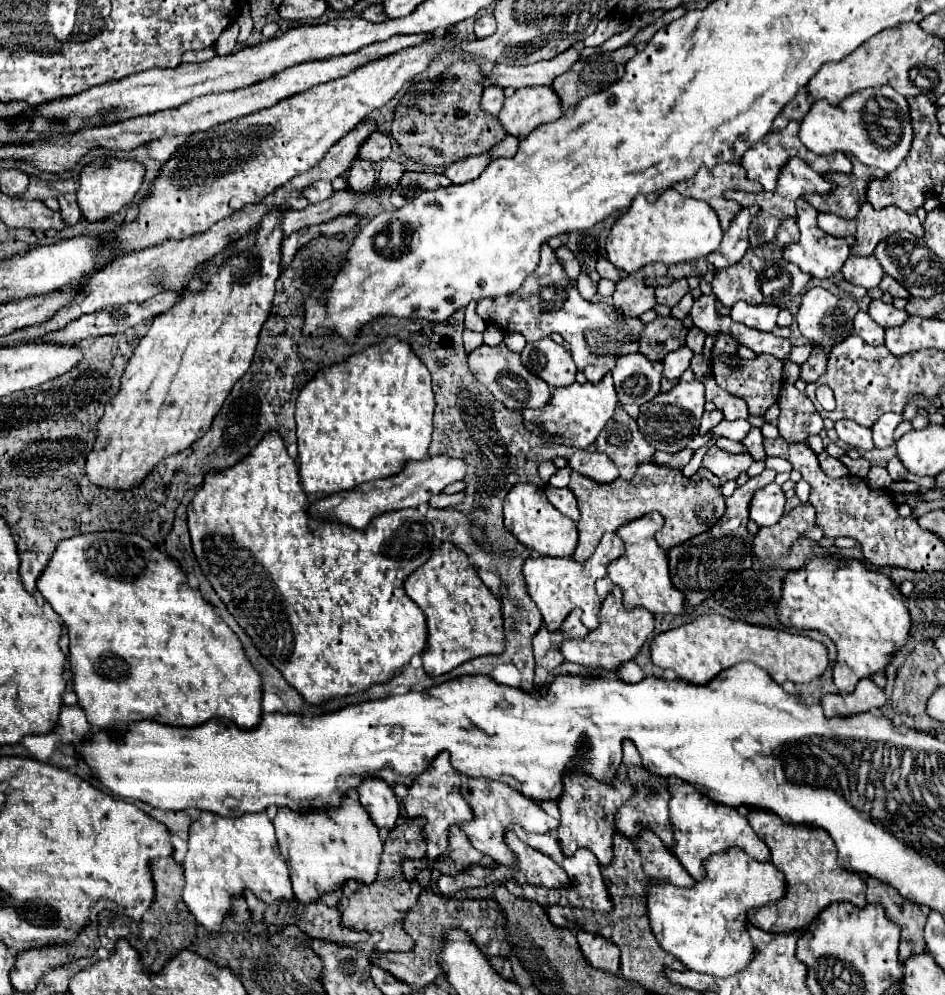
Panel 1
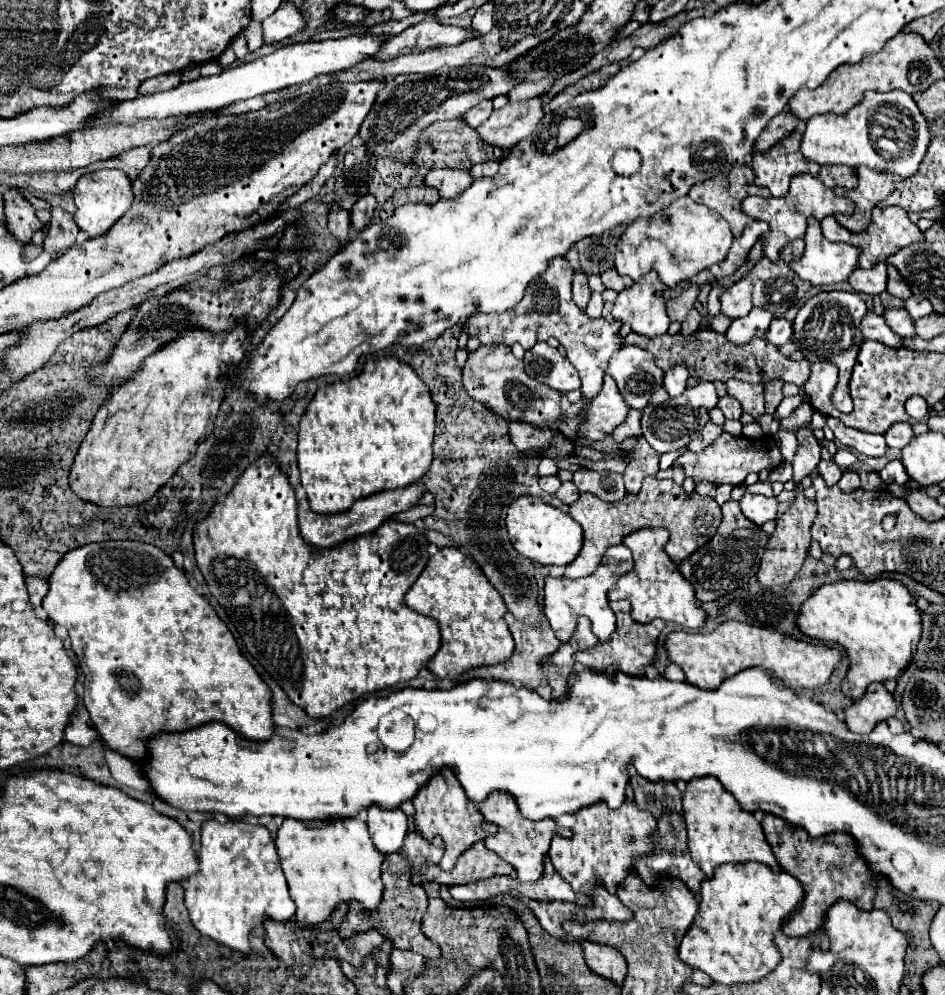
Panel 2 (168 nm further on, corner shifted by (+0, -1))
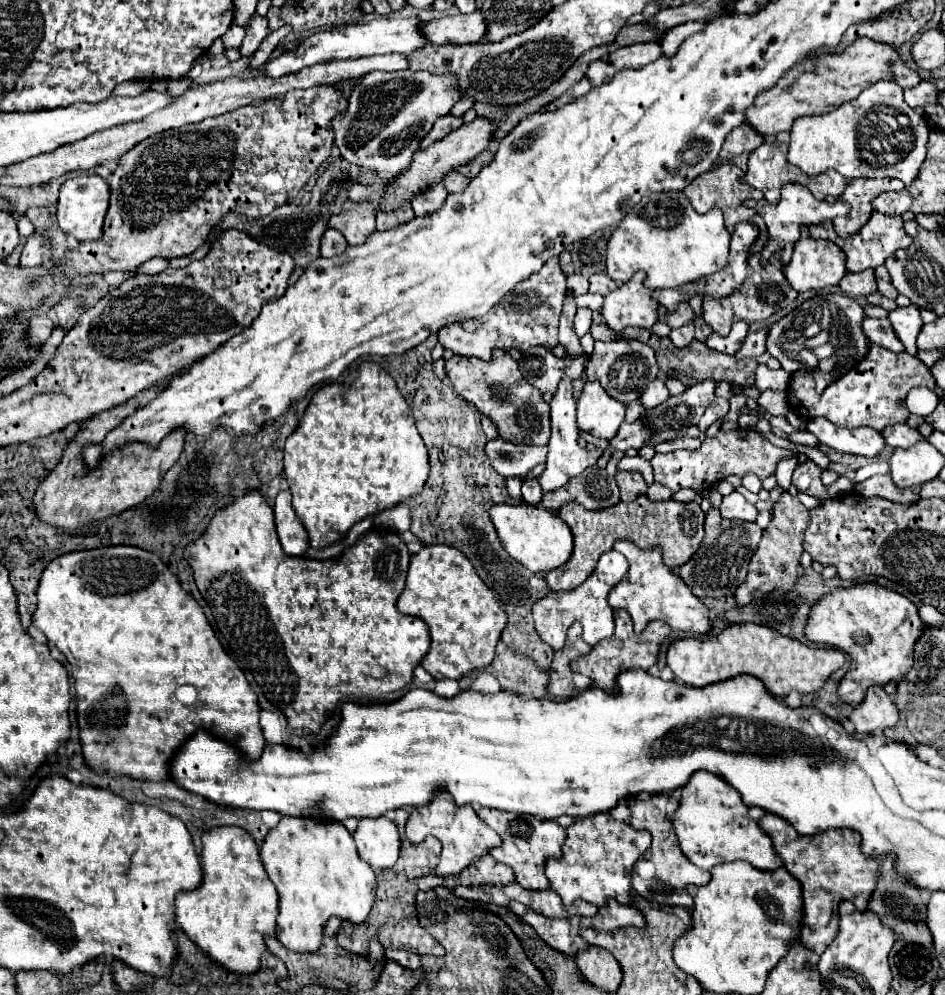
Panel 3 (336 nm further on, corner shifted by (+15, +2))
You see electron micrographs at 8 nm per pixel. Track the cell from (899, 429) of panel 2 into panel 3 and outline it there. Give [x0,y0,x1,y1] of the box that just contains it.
[883,424,923,448]

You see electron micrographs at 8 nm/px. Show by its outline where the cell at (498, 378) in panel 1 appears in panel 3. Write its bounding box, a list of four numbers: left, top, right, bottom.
[445,350,549,446]

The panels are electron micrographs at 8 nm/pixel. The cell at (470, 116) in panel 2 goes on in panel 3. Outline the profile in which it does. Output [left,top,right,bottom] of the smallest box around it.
[419,114,463,148]

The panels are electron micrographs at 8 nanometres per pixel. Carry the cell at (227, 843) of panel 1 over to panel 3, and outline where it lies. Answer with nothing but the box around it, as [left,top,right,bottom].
[175,826,279,974]

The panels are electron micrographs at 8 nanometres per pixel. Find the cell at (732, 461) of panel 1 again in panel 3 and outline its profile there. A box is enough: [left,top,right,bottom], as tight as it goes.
[651,430,799,492]

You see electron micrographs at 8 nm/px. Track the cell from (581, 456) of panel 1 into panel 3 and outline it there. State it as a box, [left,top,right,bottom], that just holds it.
[543,466,619,512]

